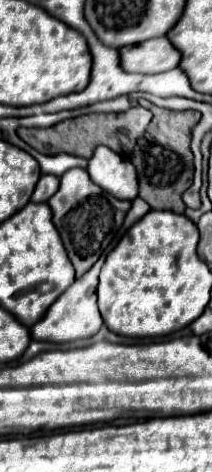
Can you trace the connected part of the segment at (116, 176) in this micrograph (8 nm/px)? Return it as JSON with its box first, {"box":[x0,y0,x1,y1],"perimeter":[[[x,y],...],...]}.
{"box":[87,146,139,200],"perimeter":[[[107,146],[95,148],[87,172],[97,186],[103,186],[103,190],[115,194],[115,198],[133,200],[137,196],[139,186],[135,166]]]}

